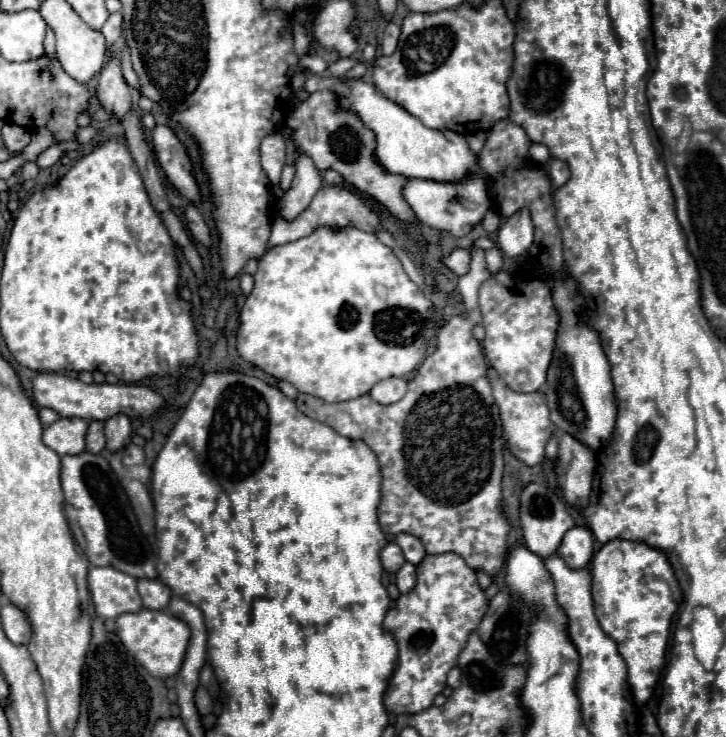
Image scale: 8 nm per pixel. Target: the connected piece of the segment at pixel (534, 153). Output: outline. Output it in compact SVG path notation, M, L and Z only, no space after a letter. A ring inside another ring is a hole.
M532 144L530 150L528 150L528 158L532 160L532 164L544 166L544 164L548 164L548 160L550 160L550 152L548 152L548 148L542 146L542 144Z

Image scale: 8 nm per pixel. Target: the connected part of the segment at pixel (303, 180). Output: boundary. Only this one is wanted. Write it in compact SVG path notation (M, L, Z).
M298 152L294 166L296 166L296 176L292 180L290 190L280 200L280 210L278 210L278 214L286 220L292 220L302 210L306 210L312 196L322 188L322 176L316 170L310 156L306 156L304 152Z

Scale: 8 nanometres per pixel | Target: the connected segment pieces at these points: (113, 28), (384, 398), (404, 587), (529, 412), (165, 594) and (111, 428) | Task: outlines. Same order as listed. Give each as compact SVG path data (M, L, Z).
M120 12L110 14L110 18L102 27L101 32L106 40L107 50L110 50L122 34L122 14Z
M392 376L388 380L380 380L370 390L370 396L378 404L394 404L394 402L398 402L404 396L404 392L406 392L406 380Z
M404 564L398 572L396 572L396 586L400 592L410 592L416 584L416 568L412 564Z
M488 368L488 378L490 378L492 390L494 390L496 406L500 408L500 418L502 418L502 428L504 428L504 438L508 442L508 448L524 464L528 464L528 466L540 464L544 460L544 446L546 446L548 438L552 436L552 432L556 430L550 420L550 412L548 412L544 394L542 392L522 394L522 392L510 390L508 384L504 384L504 380L498 376L498 372L494 368Z
M138 580L138 592L142 596L144 608L152 610L166 610L172 598L172 592L160 580Z
M116 414L116 416L108 418L104 422L104 434L106 434L108 452L118 452L124 446L124 442L130 438L130 434L132 434L130 418L124 416L124 414Z

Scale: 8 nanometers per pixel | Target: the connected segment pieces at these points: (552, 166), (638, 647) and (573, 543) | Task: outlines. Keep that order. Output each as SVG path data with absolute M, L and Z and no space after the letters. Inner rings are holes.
M552 158L550 164L548 164L548 174L554 182L554 186L564 186L570 178L570 168L564 160L558 160L558 158Z
M610 540L592 560L594 606L602 630L616 642L628 666L628 684L638 704L646 704L660 678L664 652L670 636L670 622L676 614L682 592L668 558L648 544Z
M574 526L572 530L568 530L562 538L558 554L568 564L568 568L588 566L594 554L594 540L590 530L584 526Z

